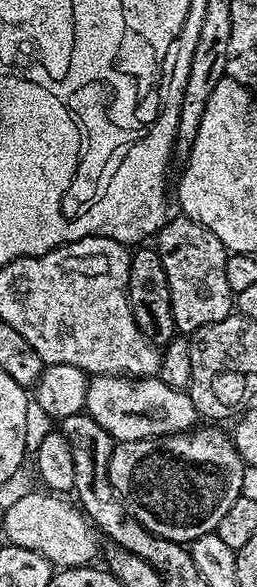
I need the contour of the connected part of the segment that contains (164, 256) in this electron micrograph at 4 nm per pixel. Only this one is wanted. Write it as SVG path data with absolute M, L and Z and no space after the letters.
M182 215L168 220L157 234L157 250L171 286L172 316L178 332L190 335L199 328L225 320L235 307L226 275L229 252L219 237Z

